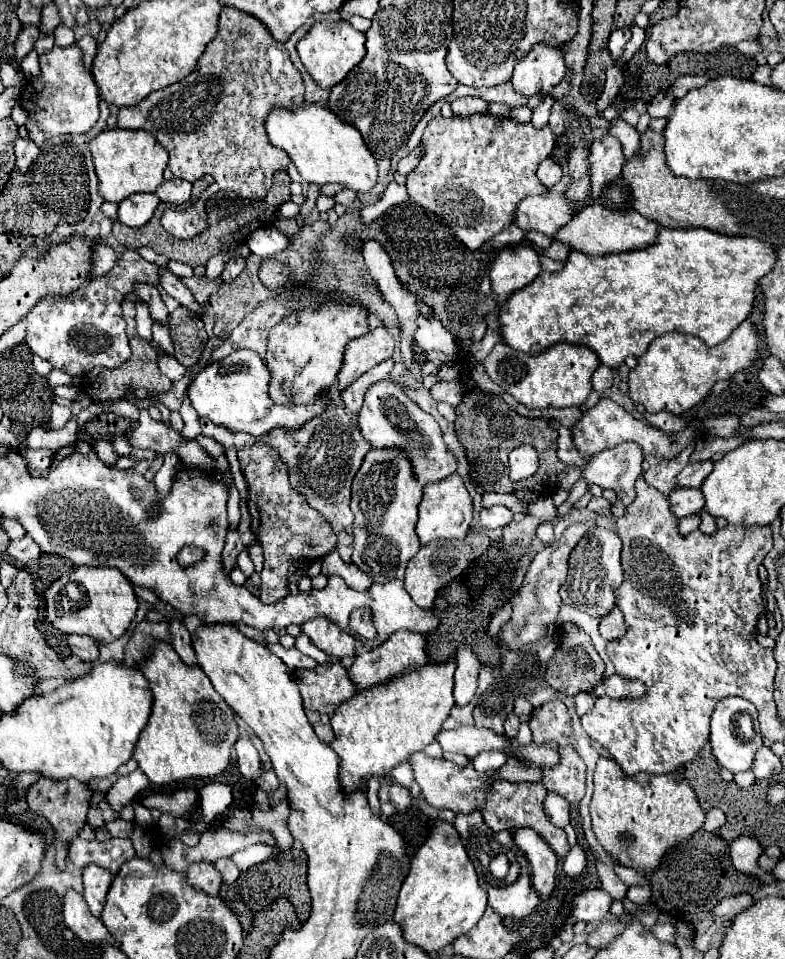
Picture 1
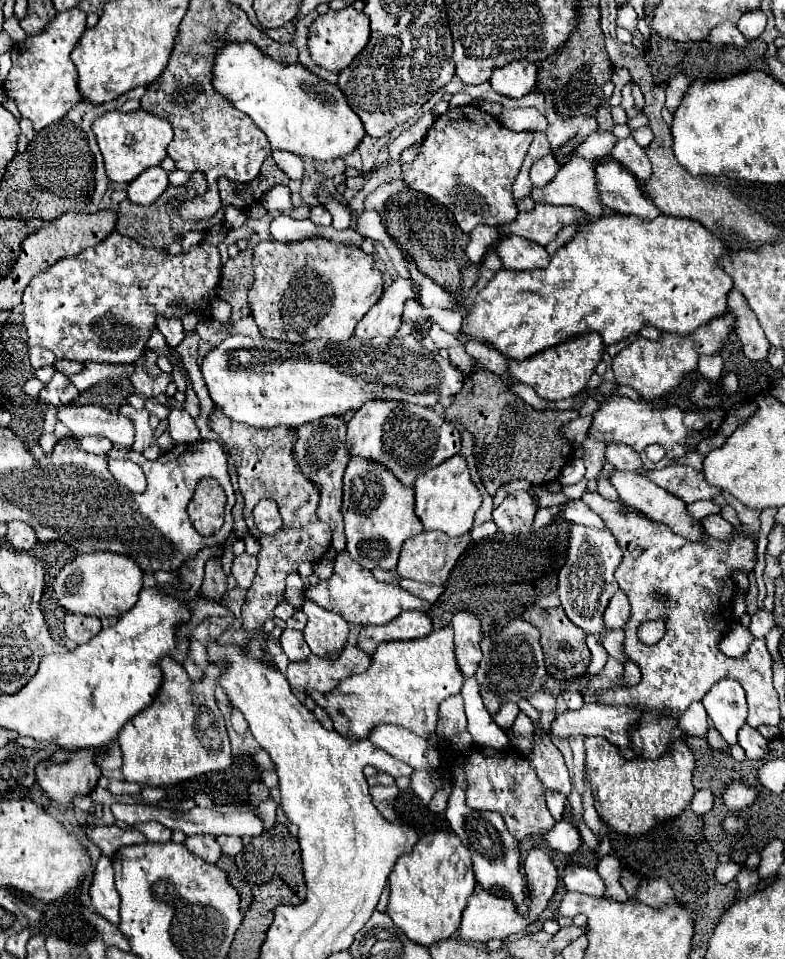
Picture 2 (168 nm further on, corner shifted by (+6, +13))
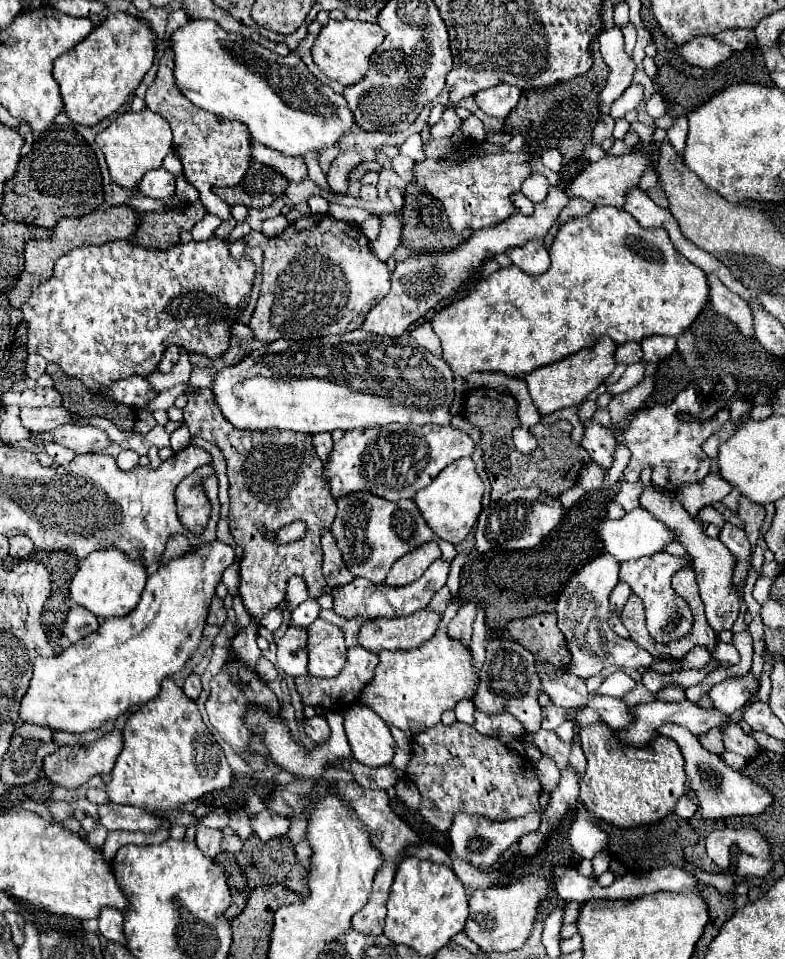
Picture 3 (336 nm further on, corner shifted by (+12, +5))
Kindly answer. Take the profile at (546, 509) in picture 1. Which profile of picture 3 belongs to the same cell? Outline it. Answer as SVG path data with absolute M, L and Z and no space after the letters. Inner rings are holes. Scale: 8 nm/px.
M644 507L632 509L632 511L630 511L624 519L620 519L620 521L604 519L604 521L598 525L596 533L598 533L598 537L602 539L602 543L606 545L606 551L608 551L610 555L614 555L618 563L660 553L660 551L664 551L666 545L678 541L678 539L676 539L676 533L670 531L670 529L668 529L662 521L658 521L654 515L650 515Z

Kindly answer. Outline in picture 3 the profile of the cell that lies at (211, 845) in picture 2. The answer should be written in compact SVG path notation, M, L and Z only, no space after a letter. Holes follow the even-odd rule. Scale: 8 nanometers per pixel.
M198 825L198 833L196 833L196 845L208 855L208 857L216 857L220 853L220 843L222 843L222 829L208 829Z

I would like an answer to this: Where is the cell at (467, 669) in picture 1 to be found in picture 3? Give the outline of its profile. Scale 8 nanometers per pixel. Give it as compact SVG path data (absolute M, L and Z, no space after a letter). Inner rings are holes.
M474 603L462 605L460 611L454 615L454 619L448 625L448 635L450 637L460 637L464 643L470 643L474 617L476 617L476 605Z

